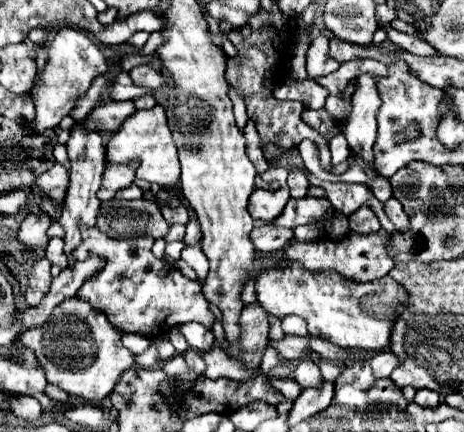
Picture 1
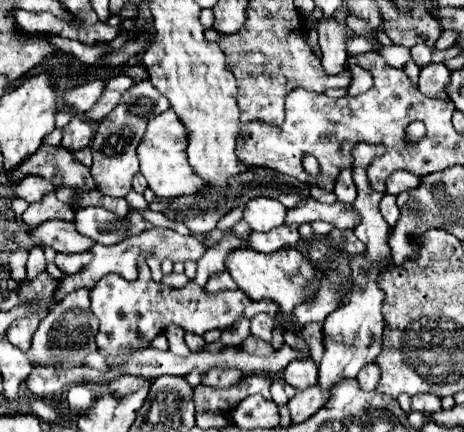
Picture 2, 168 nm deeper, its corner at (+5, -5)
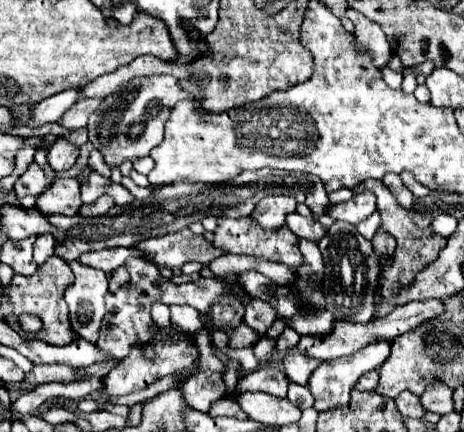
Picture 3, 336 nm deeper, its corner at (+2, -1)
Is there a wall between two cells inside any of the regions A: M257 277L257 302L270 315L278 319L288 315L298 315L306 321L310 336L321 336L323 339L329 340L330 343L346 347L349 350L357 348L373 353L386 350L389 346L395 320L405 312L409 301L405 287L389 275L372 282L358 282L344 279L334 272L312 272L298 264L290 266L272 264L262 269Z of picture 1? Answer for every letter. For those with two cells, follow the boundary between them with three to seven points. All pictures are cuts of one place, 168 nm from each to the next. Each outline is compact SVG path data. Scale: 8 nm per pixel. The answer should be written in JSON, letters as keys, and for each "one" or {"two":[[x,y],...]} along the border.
{"A":"one"}

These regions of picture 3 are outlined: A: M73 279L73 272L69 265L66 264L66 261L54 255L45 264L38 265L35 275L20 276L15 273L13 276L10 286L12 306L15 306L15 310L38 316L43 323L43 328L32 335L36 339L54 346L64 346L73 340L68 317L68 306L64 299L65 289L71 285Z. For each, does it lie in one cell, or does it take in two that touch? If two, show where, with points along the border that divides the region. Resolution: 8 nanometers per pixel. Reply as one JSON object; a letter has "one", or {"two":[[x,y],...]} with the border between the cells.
{"A":"one"}

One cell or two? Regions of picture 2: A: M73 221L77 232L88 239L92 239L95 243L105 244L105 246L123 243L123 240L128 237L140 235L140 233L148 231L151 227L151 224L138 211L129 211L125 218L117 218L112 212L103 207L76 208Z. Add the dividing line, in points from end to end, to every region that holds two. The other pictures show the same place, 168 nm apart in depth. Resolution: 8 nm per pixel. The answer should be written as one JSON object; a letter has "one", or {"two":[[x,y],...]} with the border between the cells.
{"A":"one"}

